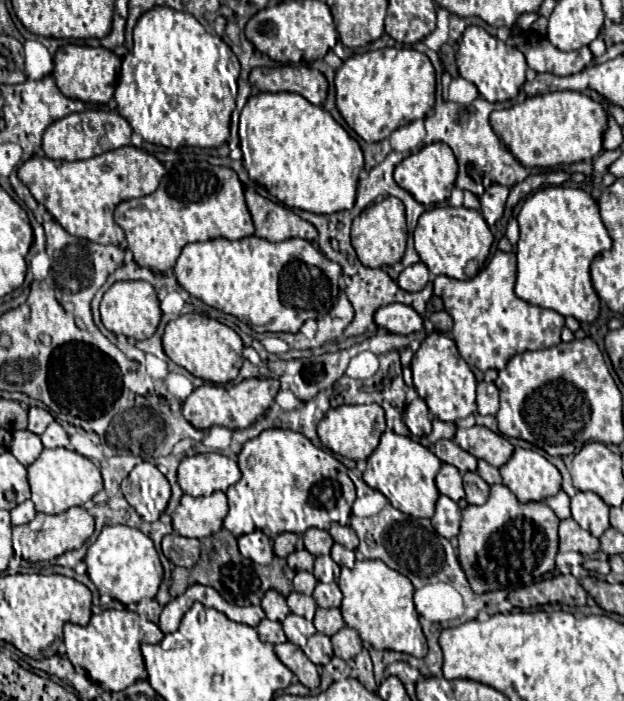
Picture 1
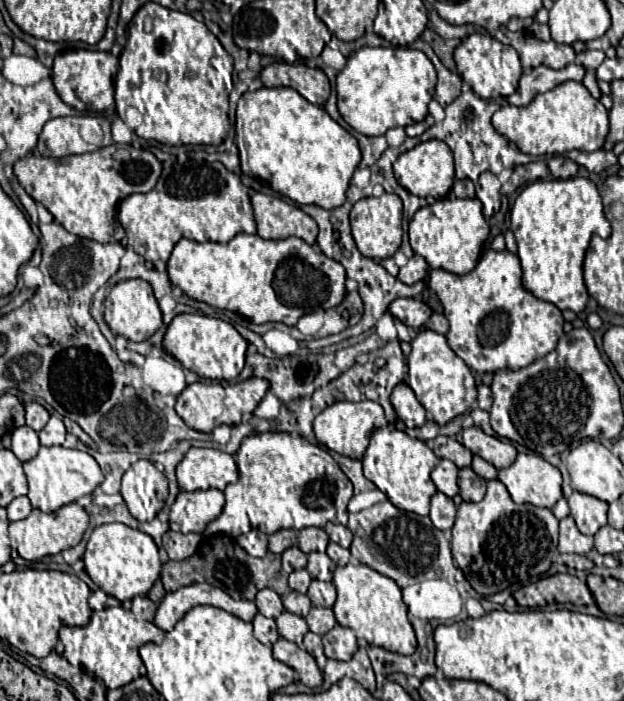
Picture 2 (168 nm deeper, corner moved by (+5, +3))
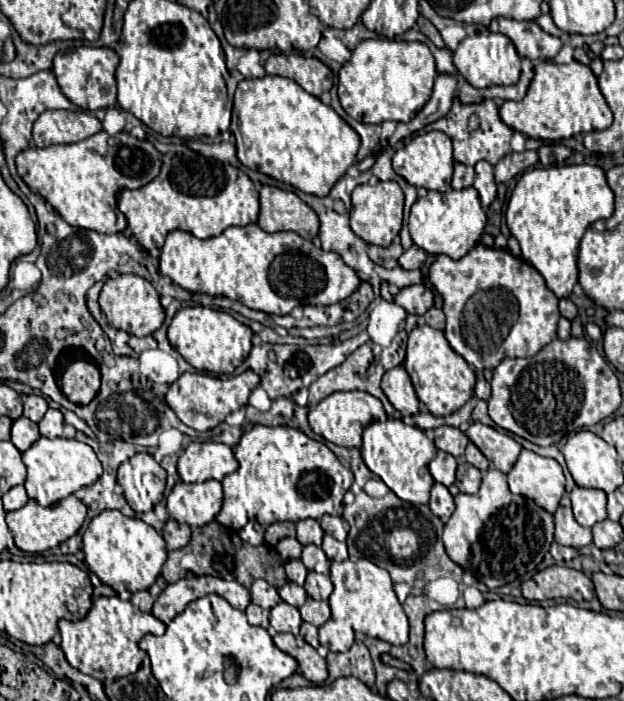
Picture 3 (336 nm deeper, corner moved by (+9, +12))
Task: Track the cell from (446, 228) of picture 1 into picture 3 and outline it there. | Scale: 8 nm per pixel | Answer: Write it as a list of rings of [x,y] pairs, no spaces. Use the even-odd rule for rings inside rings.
[[[475,188],[463,190],[447,190],[447,192],[433,192],[429,190],[427,196],[419,198],[411,206],[409,214],[409,232],[413,242],[429,254],[447,254],[455,260],[463,258],[481,238],[485,228],[485,212],[479,202],[479,194]]]

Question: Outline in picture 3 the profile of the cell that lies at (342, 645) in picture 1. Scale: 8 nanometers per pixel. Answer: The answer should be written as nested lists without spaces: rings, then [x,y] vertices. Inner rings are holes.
[[[327,620],[323,626],[319,626],[319,644],[331,652],[347,652],[353,642],[353,628],[345,620]]]

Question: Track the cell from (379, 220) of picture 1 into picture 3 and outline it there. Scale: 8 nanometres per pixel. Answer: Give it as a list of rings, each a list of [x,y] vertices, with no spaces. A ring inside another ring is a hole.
[[[377,182],[375,186],[371,184],[361,184],[353,190],[351,194],[353,208],[351,208],[351,230],[363,238],[367,244],[377,244],[377,246],[389,246],[393,238],[399,234],[401,224],[403,224],[404,194],[397,182]]]

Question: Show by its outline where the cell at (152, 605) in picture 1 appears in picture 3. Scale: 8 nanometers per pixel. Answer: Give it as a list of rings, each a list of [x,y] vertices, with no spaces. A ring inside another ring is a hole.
[[[139,590],[133,594],[131,602],[141,610],[141,612],[151,612],[151,606],[153,606],[153,598],[147,590]]]

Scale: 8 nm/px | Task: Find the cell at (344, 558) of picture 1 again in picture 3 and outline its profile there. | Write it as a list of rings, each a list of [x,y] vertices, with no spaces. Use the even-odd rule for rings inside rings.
[[[325,534],[321,545],[325,554],[331,561],[343,561],[349,558],[348,548],[345,541],[340,542],[333,536]]]

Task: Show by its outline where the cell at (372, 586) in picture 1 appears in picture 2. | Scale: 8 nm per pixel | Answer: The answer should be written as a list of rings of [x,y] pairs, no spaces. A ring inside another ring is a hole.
[[[347,563],[345,567],[335,569],[333,583],[337,587],[337,601],[333,611],[339,625],[353,629],[355,635],[365,639],[369,645],[377,645],[401,655],[415,653],[415,631],[407,619],[407,607],[401,597],[401,587],[395,579],[381,575],[363,563]]]

